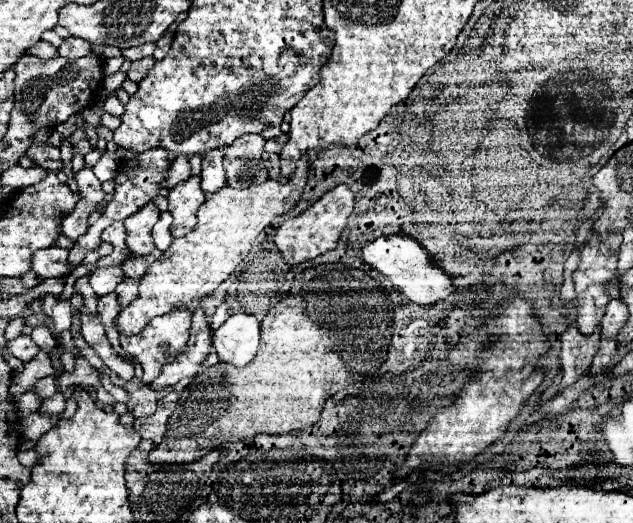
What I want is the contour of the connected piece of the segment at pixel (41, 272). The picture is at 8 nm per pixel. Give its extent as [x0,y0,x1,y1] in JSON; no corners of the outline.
[32,246,70,282]

